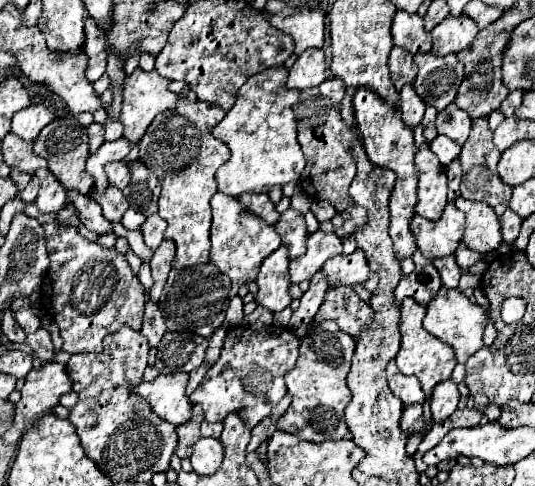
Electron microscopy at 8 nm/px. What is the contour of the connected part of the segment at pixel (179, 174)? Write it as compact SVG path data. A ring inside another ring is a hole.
M179 99L179 107L157 115L139 141L139 161L145 163L161 183L159 215L169 223L165 237L173 239L177 247L173 269L185 269L209 261L209 201L217 193L215 173L229 159L227 145L215 139L211 129L223 117L225 111L211 103L189 103L187 99Z

